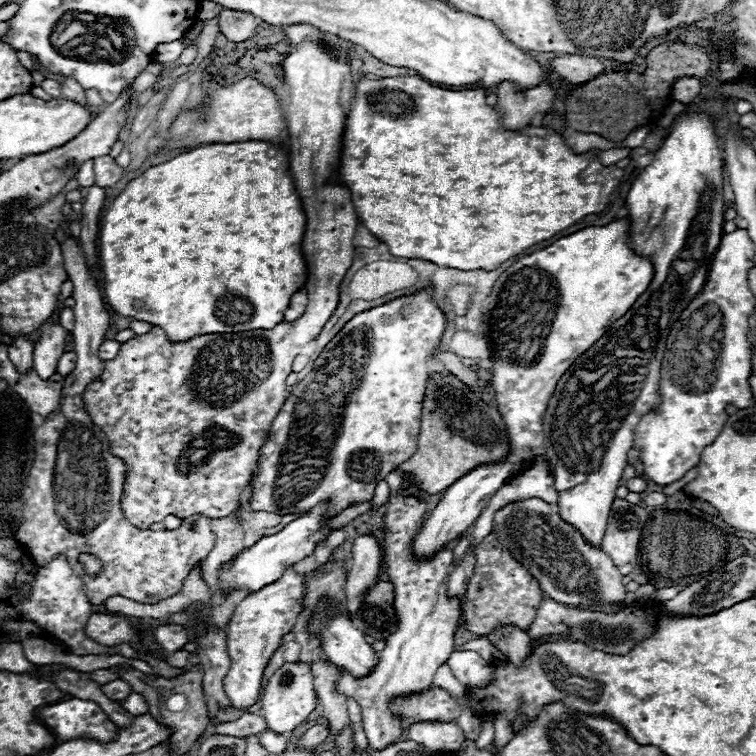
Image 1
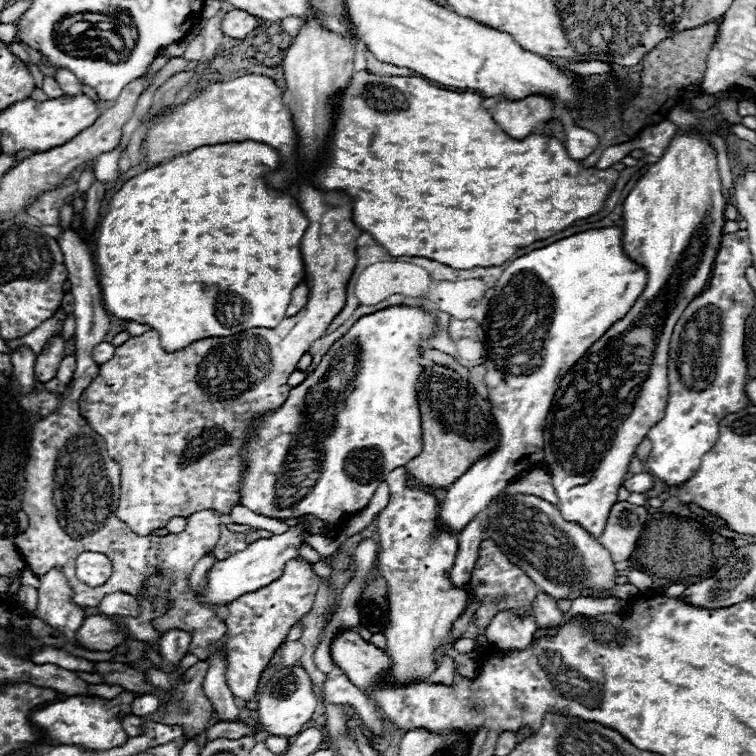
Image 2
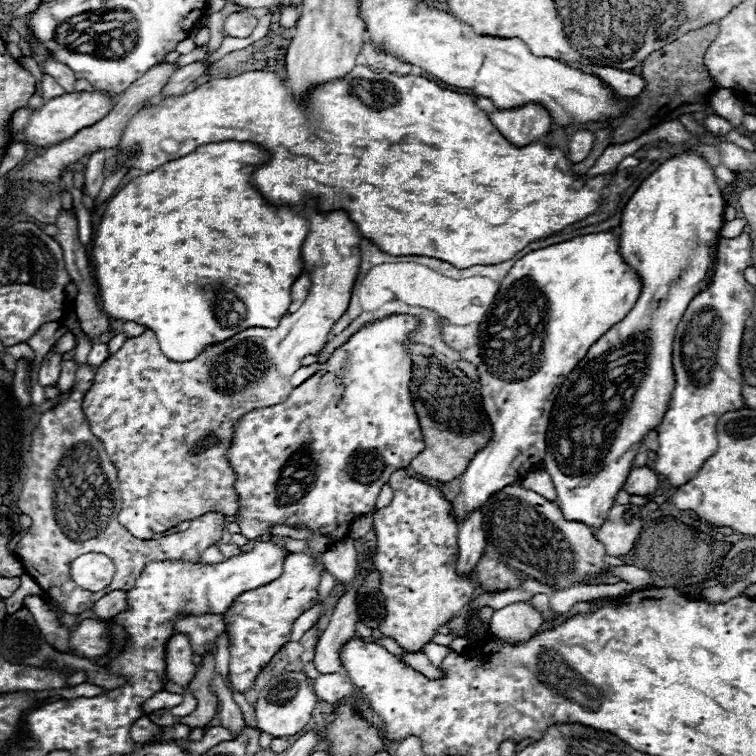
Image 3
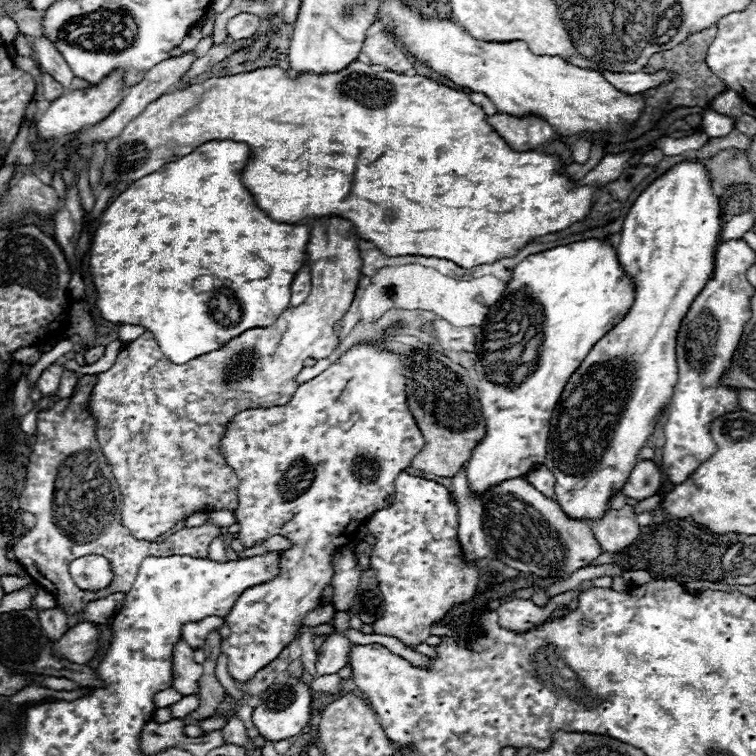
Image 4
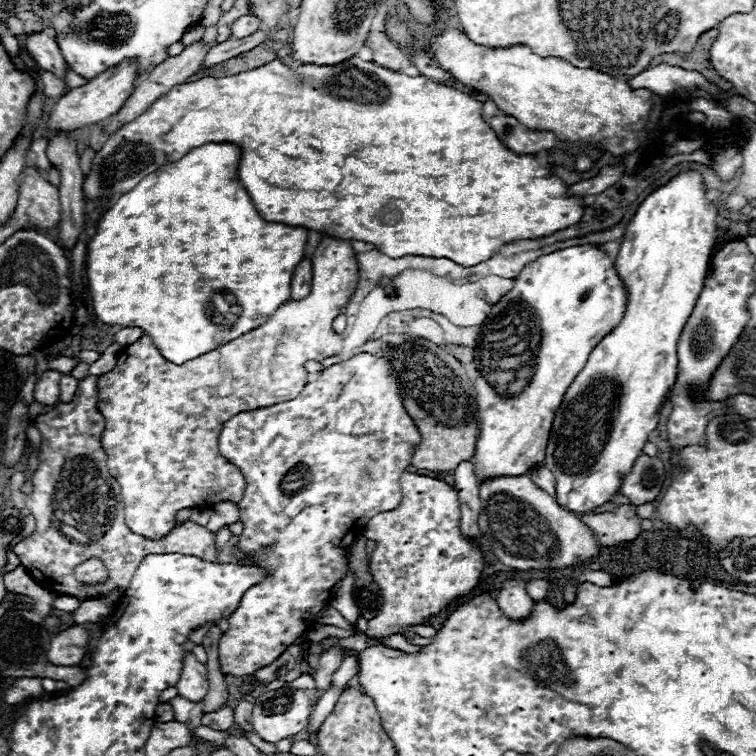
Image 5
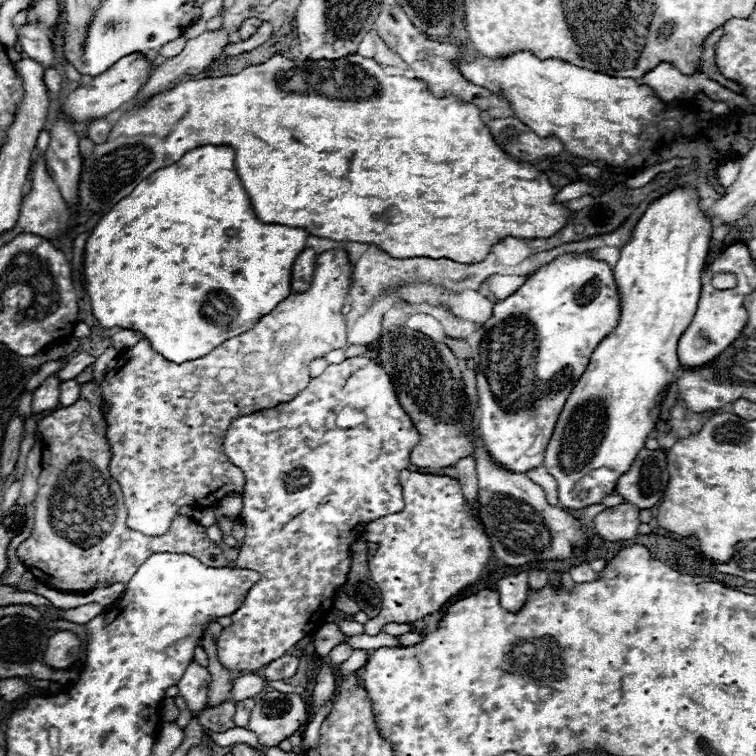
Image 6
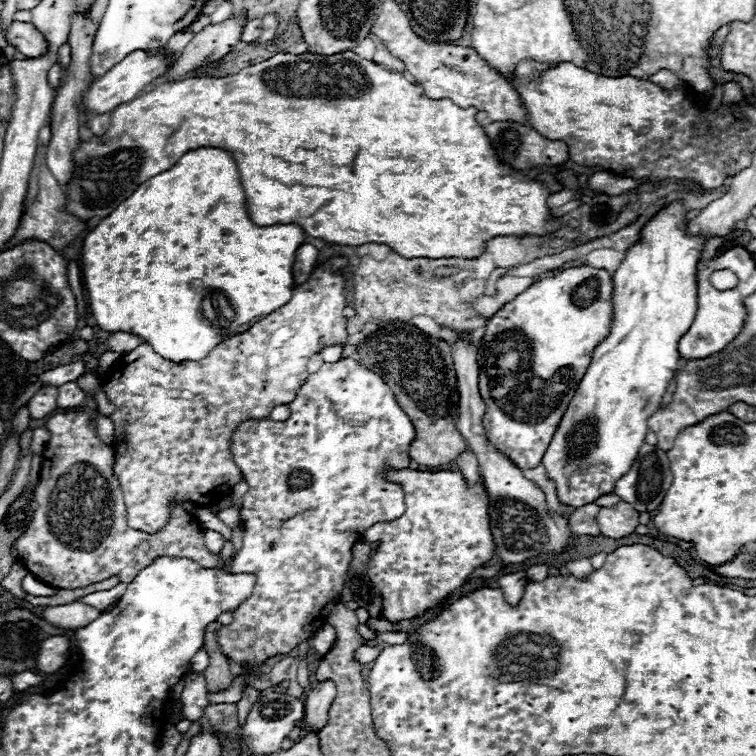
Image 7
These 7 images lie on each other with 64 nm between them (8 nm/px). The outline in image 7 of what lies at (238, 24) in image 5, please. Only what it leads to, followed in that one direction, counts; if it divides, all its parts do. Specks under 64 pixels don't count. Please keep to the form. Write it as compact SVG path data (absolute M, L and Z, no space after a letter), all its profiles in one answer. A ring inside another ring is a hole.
M250 20L246 26L244 26L244 32L242 32L242 42L250 44L254 40L258 40L262 34L262 20Z

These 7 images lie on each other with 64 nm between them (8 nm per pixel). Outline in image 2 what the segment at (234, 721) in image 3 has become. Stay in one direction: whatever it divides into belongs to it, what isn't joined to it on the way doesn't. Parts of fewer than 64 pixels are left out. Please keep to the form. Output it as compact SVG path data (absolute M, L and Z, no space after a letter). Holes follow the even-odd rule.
M216 650L210 658L210 670L206 674L204 680L204 692L210 698L210 702L214 704L216 716L220 720L238 720L238 706L236 700L226 684L226 658Z

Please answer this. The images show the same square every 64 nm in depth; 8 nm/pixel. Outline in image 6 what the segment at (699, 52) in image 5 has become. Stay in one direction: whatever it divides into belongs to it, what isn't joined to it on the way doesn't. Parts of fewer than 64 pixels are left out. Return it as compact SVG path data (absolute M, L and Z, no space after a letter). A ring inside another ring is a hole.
M716 28L716 30L706 38L706 42L704 42L704 46L702 46L700 70L702 70L710 80L716 80L716 82L722 84L724 88L730 88L732 92L742 94L744 90L742 90L742 86L740 86L738 82L722 76L722 72L718 72L718 66L716 66L716 44L718 44L718 40L722 38L722 34L724 34L724 30L722 30L722 28Z

